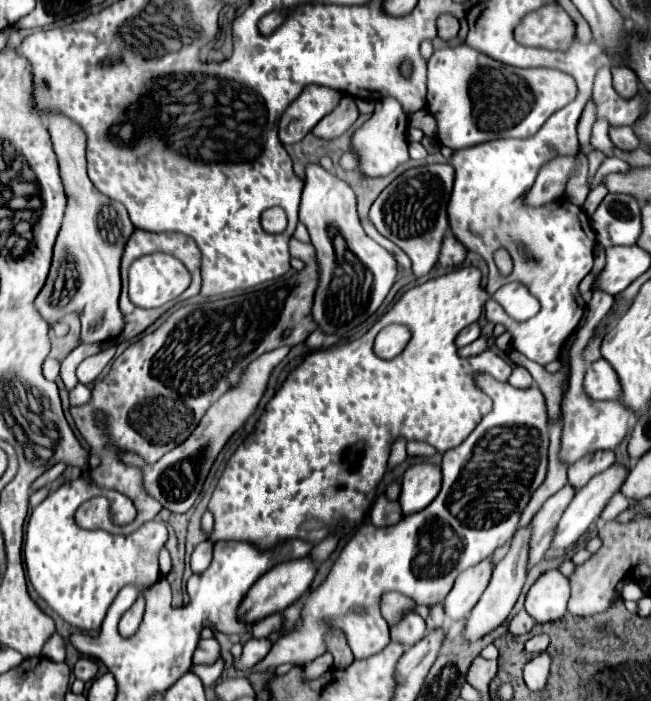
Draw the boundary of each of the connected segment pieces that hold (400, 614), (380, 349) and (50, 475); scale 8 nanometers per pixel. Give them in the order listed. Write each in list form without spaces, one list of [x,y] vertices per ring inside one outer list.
[[[388,592],[388,594],[384,594],[384,600],[380,600],[380,610],[382,610],[382,616],[388,622],[388,626],[396,626],[406,614],[414,612],[414,608],[416,608],[414,600],[400,596],[396,592]]]
[[[400,324],[386,326],[376,336],[374,354],[384,358],[384,360],[392,360],[392,358],[396,358],[406,348],[408,342],[410,342],[410,330],[408,328],[400,326]]]
[[[60,462],[60,464],[54,464],[50,470],[46,470],[34,484],[32,484],[32,488],[34,490],[38,490],[38,488],[42,488],[42,486],[48,486],[48,484],[52,484],[62,472],[66,470],[66,464],[64,462]]]

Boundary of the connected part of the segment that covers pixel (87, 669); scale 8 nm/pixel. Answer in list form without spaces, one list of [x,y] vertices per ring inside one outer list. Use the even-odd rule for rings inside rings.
[[[80,658],[80,660],[76,662],[76,666],[74,666],[74,676],[76,676],[78,680],[82,680],[82,682],[92,680],[92,678],[96,676],[96,672],[98,672],[98,666],[96,666],[96,662],[90,660],[90,658]]]

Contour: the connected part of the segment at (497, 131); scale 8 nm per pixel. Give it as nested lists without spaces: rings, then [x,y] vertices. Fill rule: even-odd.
[[[466,42],[436,50],[428,60],[428,112],[438,124],[438,144],[454,152],[496,138],[528,138],[574,98],[576,82],[572,76],[552,68],[514,68],[492,60]]]

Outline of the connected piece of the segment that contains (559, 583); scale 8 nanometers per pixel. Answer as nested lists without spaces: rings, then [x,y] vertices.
[[[558,570],[544,572],[526,596],[526,612],[536,622],[554,622],[568,612],[570,580]]]

